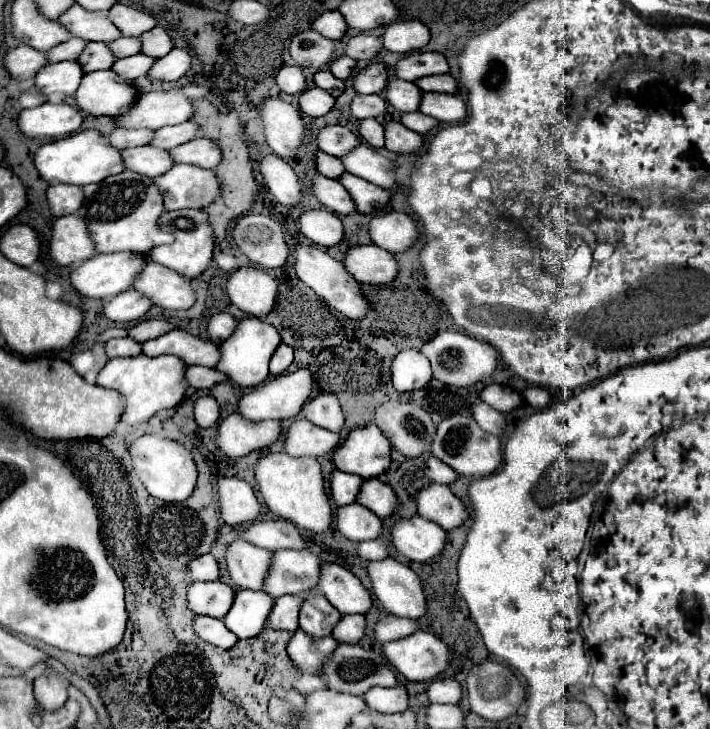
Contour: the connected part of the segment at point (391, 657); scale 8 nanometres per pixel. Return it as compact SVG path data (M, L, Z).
M418 630L402 640L386 642L384 654L400 674L412 682L430 682L450 668L452 652L442 638Z

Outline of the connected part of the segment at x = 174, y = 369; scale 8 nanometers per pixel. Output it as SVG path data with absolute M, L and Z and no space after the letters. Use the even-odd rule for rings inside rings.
M134 356L134 358L112 358L100 370L98 386L114 388L126 398L126 410L122 414L122 422L140 424L150 420L162 408L176 408L186 394L186 366L176 356Z

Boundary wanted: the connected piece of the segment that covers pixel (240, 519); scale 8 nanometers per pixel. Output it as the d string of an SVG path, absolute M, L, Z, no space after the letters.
M220 478L218 496L220 496L220 516L230 526L250 524L258 520L262 512L256 492L246 480Z

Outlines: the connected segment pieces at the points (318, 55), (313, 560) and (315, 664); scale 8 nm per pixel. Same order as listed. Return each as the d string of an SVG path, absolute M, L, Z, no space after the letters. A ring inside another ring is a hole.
M306 30L292 38L290 56L298 66L322 70L328 68L334 60L334 42L314 30Z
M278 550L274 552L264 592L274 598L284 594L300 594L314 590L320 580L322 560L310 550Z
M296 630L296 634L288 642L288 656L302 674L318 676L318 672L322 672L326 660L330 660L330 656L334 654L336 646L338 646L338 642L332 636L314 640L308 634L304 634L302 630Z

